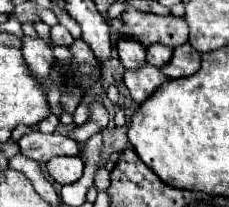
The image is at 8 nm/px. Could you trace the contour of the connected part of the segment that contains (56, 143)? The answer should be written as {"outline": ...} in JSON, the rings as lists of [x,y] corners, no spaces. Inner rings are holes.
{"outline":[[[32,130],[24,134],[18,140],[20,154],[24,154],[30,160],[36,160],[40,164],[46,164],[54,156],[78,156],[80,146],[62,134],[42,134],[38,130]]]}

